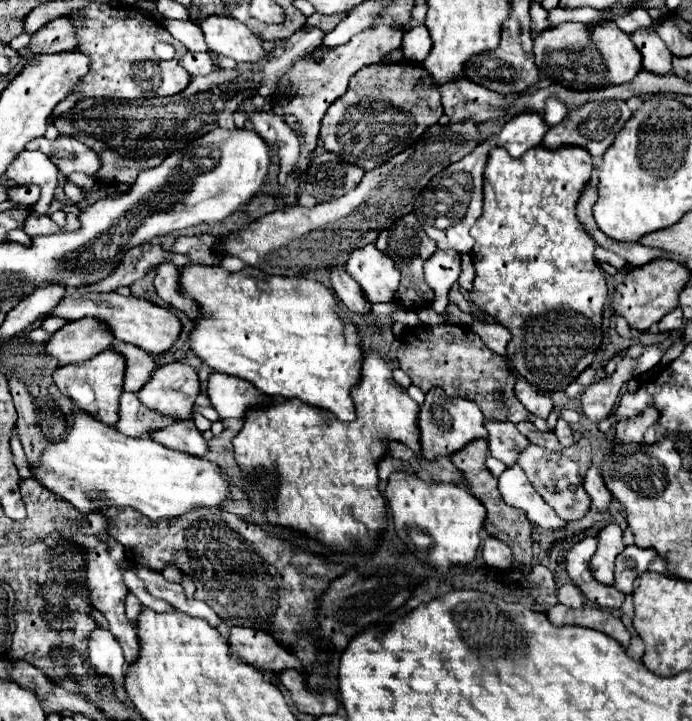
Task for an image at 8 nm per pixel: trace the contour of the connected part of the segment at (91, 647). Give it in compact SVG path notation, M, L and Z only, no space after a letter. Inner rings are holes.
M96 626L88 636L88 660L96 672L112 678L118 686L124 684L124 654L110 630Z

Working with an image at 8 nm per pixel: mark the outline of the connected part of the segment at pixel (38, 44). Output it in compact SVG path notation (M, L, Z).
M56 18L30 36L26 46L32 54L56 54L76 50L74 26L68 18Z

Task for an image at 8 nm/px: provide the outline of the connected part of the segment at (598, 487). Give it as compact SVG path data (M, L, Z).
M590 466L586 476L584 476L584 488L592 498L592 508L598 510L598 512L606 512L608 506L610 506L612 494L604 486L604 482L602 482L602 478L600 478L600 474L598 474L598 470L594 466Z

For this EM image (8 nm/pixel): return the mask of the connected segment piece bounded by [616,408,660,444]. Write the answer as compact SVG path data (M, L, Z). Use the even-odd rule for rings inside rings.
M644 408L644 416L638 416L636 420L624 420L620 424L616 424L616 444L620 442L640 442L646 428L650 428L652 424L656 424L660 418L660 412L656 412L656 408Z

